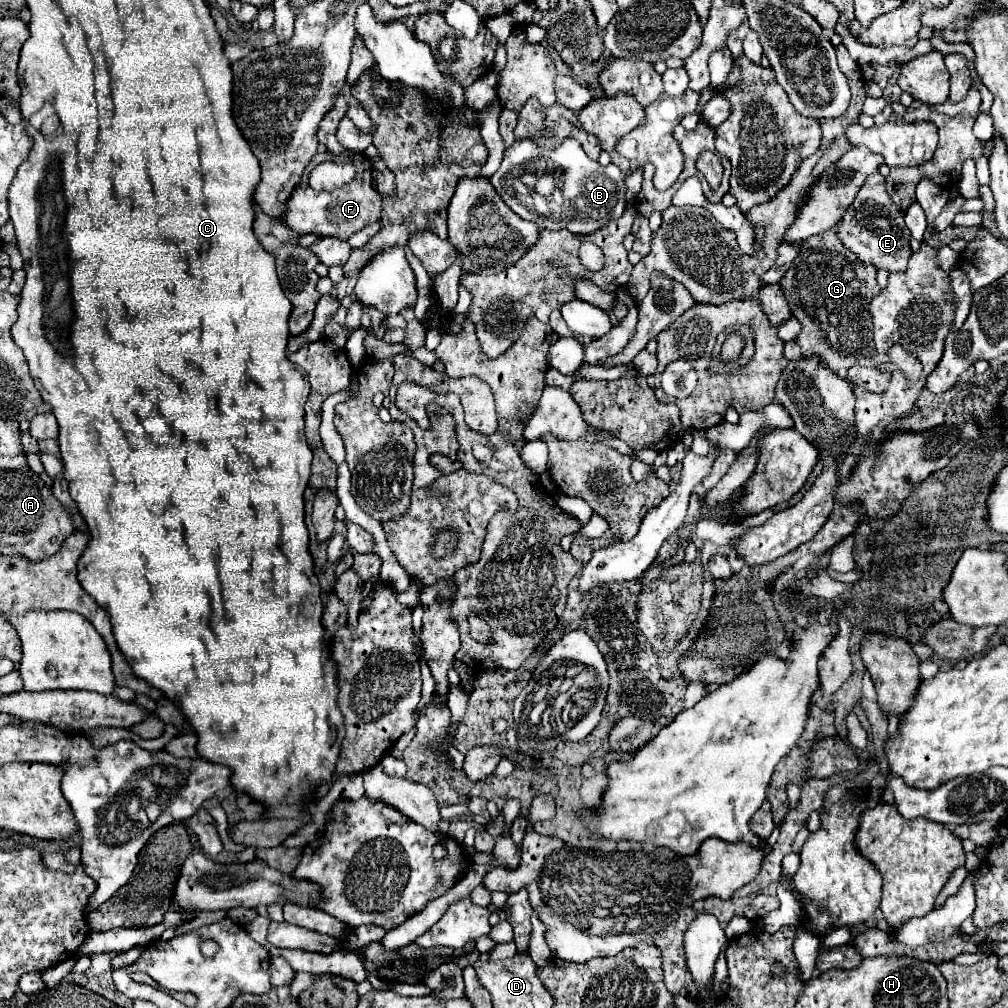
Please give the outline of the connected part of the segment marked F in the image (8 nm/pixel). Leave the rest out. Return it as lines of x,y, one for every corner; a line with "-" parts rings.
330,151
317,154
309,165
306,167
302,176
301,187
297,187
291,195
291,199
287,201
287,209
285,209
285,221
289,227
293,227
293,231
305,235
305,233
319,233
319,235
329,235
329,237
337,237
341,241
347,241
353,233
361,231
363,227
367,227
367,223
375,223
381,221
381,195
375,191
373,183
371,183
371,163
367,159
367,163
357,165
357,177
355,181
351,181
349,185
343,185
341,189
335,191
315,191
308,184
309,173
323,161
335,161
341,163
345,159
365,160
365,157
357,154
355,156
334,155

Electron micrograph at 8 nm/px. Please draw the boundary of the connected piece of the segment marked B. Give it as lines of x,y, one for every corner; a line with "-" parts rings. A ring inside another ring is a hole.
529,139
515,141
505,149
503,163
491,179
493,189
513,213
549,231
561,231
567,227
575,235
589,235
605,227
609,221
619,219
625,211
625,183
619,167
603,167
599,161
589,159
575,139
565,139
555,151
541,149
-
525,157
543,157
547,165
553,163
553,171
537,177
535,185
527,187
521,183
521,165
525,167

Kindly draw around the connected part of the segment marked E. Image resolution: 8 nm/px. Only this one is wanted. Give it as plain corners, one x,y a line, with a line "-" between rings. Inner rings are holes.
873,173
867,177
853,205
847,209
845,217
837,225
837,233
839,239
845,243
845,247
861,259
861,263
873,265
877,269
885,269
889,273
907,269
907,259
913,253
909,245
911,233
905,227
903,213
899,211
899,207
895,207
895,203
887,195
885,179
881,173

